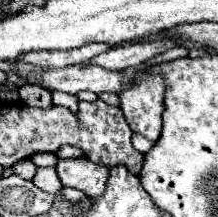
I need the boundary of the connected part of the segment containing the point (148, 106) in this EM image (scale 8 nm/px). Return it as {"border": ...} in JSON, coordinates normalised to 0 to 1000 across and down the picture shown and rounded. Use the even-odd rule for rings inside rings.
{"border":[[[729,346],[647,364],[601,410],[546,429],[555,512],[601,604],[647,613],[693,659],[739,622],[739,521],[748,521],[748,410],[757,382]]]}

